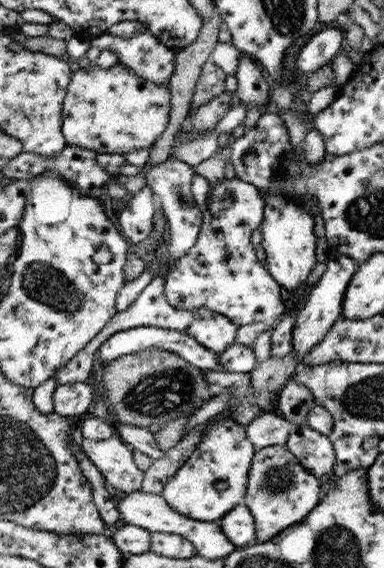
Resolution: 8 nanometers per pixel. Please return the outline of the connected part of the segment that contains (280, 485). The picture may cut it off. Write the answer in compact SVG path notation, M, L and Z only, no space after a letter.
M269 445L256 450L243 503L249 506L256 519L257 539L254 543L266 543L290 525L299 524L317 507L320 503L320 480L298 461L286 445Z

